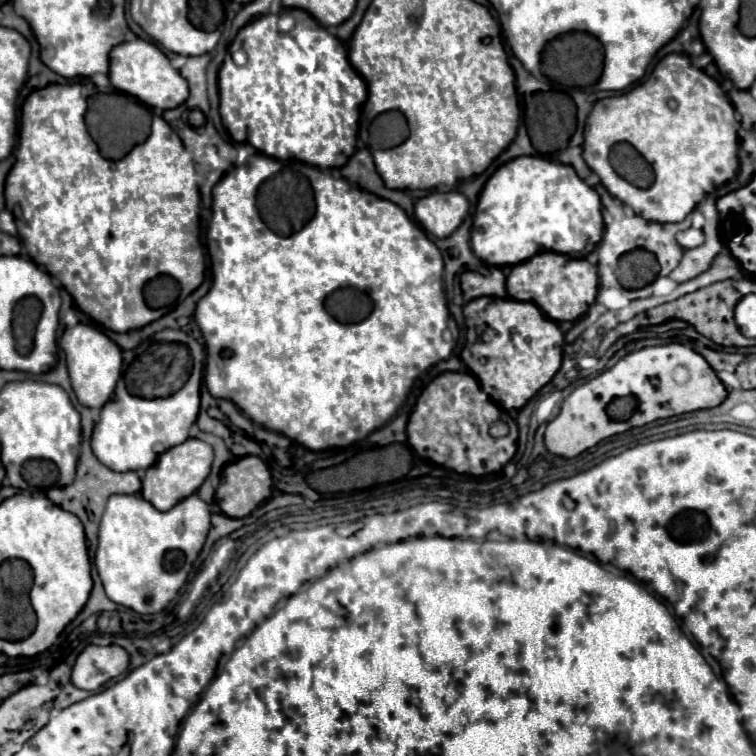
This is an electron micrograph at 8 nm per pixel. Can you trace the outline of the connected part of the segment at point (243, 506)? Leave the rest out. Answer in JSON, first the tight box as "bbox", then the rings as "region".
{"bbox":[217,456,271,518],"region":[[[243,456],[221,472],[217,502],[225,516],[243,518],[271,496],[271,474],[257,456]]]}

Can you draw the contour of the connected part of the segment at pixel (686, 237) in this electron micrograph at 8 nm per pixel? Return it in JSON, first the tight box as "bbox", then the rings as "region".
{"bbox":[677,228,705,248],"region":[[[687,228],[683,232],[677,234],[677,242],[683,246],[683,248],[697,248],[705,242],[705,234],[703,230],[697,230],[697,228]]]}

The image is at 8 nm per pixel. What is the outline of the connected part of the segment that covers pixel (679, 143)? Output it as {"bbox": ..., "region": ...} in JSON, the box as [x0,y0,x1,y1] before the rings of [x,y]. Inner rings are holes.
{"bbox":[583,54,739,222],"region":[[[667,54],[643,84],[631,88],[625,94],[603,98],[593,106],[585,126],[583,158],[587,166],[600,178],[600,183],[609,190],[609,194],[619,198],[623,204],[631,206],[637,216],[643,216],[645,220],[651,222],[681,222],[703,200],[705,194],[713,192],[713,188],[737,176],[739,172],[737,130],[739,130],[739,122],[735,120],[735,108],[727,102],[721,86],[705,72],[695,68],[687,56]]]}

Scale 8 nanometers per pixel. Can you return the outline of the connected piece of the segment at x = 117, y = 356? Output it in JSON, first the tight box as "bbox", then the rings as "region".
{"bbox":[59,324,121,408],"region":[[[77,324],[75,328],[65,330],[59,340],[59,346],[65,352],[71,386],[79,404],[87,408],[103,408],[113,398],[117,380],[121,376],[121,348],[113,340],[109,340],[101,330],[87,324]]]}

